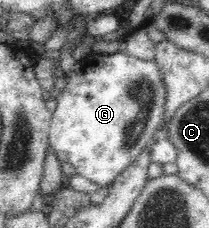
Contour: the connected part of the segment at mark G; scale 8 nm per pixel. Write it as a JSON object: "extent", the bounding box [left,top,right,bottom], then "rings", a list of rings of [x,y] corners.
{"extent":[48,49,167,188],"rings":[[[122,49],[113,54],[91,52],[75,62],[65,80],[64,91],[58,96],[57,108],[52,112],[48,144],[55,151],[59,163],[71,164],[77,175],[100,188],[108,188],[147,146],[153,144],[165,116],[167,96],[159,65],[155,59],[141,60]]]}

